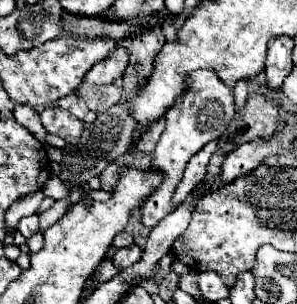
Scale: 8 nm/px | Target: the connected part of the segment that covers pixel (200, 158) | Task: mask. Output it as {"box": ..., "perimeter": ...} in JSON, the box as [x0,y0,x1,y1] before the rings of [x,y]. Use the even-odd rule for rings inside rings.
{"box":[173,141,217,205],"perimeter":[[[211,141],[209,145],[205,145],[199,153],[195,153],[191,157],[191,161],[187,163],[185,167],[185,173],[183,173],[183,179],[179,181],[175,193],[173,193],[173,205],[179,205],[179,201],[183,201],[183,197],[187,197],[187,193],[199,183],[203,181],[205,173],[207,173],[207,165],[209,165],[209,159],[213,155],[217,147],[217,141]]]}

